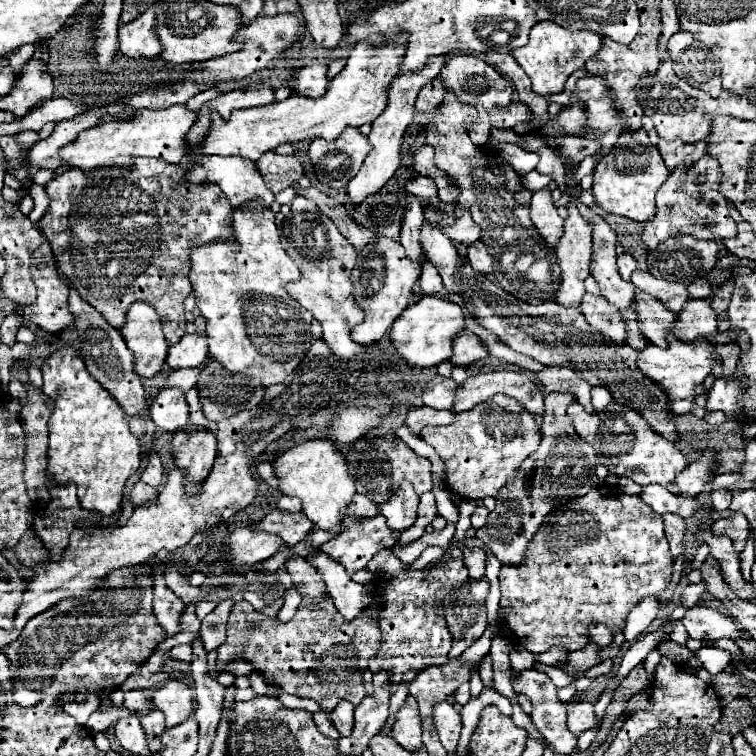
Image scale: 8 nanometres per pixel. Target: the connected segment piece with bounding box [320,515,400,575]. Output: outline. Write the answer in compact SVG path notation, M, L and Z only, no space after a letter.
M382 515L374 519L344 517L340 535L320 545L320 553L332 557L352 575L368 565L368 561L382 549L390 549L400 535L392 535Z

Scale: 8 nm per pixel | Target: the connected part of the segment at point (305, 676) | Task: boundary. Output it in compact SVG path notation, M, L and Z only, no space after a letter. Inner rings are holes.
M330 597L322 603L302 599L294 619L280 623L276 617L262 615L254 611L250 603L240 601L230 613L228 639L218 647L216 669L224 671L236 655L244 655L244 661L270 685L292 695L314 699L324 711L332 711L342 699L358 705L366 697L362 673L380 649L380 629L370 623L366 613L348 623L342 617L336 619L334 611L336 607ZM254 619L258 621L258 627L250 627Z

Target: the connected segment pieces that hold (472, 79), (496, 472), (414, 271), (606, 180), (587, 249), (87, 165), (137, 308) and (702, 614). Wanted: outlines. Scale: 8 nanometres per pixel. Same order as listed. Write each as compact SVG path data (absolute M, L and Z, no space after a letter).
M452 55L450 61L444 65L444 69L440 71L440 77L444 85L460 97L460 101L476 107L478 113L482 115L488 115L492 107L506 107L512 101L514 89L510 81L506 81L492 65L488 65L476 55Z
M504 395L492 397L480 409L462 411L450 425L426 425L420 439L430 443L446 467L446 489L464 499L496 497L496 493L514 481L520 463L538 449L538 427L524 407Z
M374 239L368 247L364 247L358 253L354 271L352 271L352 295L356 297L356 303L360 303L360 309L366 313L362 323L356 325L350 333L350 337L360 345L372 345L382 339L386 339L394 319L406 309L410 303L412 287L416 285L420 277L420 265L422 261L412 261L404 253L404 247L398 241L392 239Z
M646 131L624 133L622 147L612 149L594 169L594 185L592 193L596 205L600 205L606 213L628 217L636 223L648 223L656 215L654 195L660 185L668 179L668 167L664 165L658 149L650 143Z
M568 187L568 195L570 195L570 217L564 223L564 235L560 239L560 245L556 247L556 257L558 257L558 265L562 269L562 281L556 293L556 303L564 305L564 307L578 307L582 301L582 295L586 293L584 289L584 279L590 275L590 255L592 255L592 229L590 225L580 217L578 209L576 209L576 187Z
M172 105L160 111L138 109L136 117L130 121L110 121L82 131L74 143L60 151L60 155L66 159L68 167L78 167L82 171L92 171L94 167L108 165L128 165L134 157L162 157L166 163L182 163L190 153L186 135L196 119L198 113L186 105Z
M134 303L120 333L134 353L134 373L140 377L154 377L166 363L168 343L162 335L162 321L152 305Z
M692 607L686 609L686 615L682 619L688 635L696 639L696 631L702 631L702 639L736 639L742 633L738 631L736 623L730 617L724 617L720 611L710 609L710 607Z

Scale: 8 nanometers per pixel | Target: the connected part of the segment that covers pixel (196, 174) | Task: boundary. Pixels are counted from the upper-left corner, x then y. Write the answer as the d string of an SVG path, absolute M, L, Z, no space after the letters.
M216 155L202 157L194 167L188 169L186 177L190 183L196 183L196 185L206 185L206 183L218 185L222 189L222 193L228 197L228 201L232 203L232 207L238 207L252 199L262 199L266 203L266 207L270 207L274 201L274 195L266 187L262 175L256 171L256 165L242 157L216 157Z

